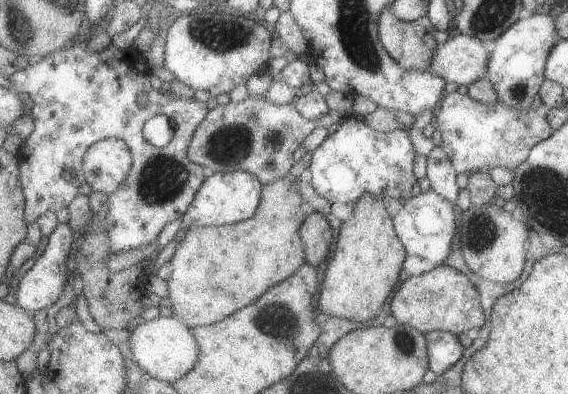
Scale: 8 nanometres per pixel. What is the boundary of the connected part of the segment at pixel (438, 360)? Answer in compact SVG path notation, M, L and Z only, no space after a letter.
M442 330L427 335L429 344L429 368L436 376L454 367L465 356L466 348L456 334Z

